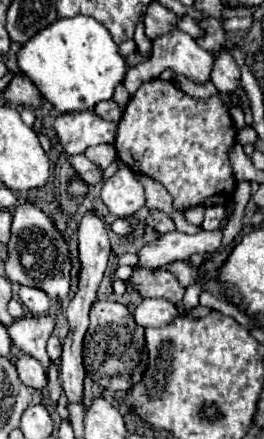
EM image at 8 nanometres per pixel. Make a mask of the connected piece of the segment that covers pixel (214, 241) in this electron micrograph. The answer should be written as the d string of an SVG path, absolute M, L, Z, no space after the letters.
M222 228L214 232L198 232L198 234L184 234L184 232L168 232L156 238L152 244L146 244L138 254L138 264L142 268L154 270L174 260L188 260L192 254L208 254L216 252L222 242Z

